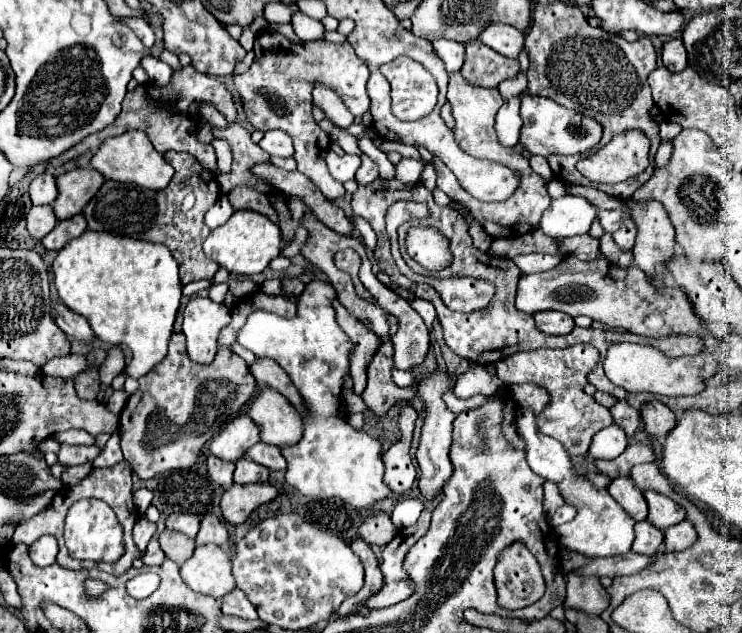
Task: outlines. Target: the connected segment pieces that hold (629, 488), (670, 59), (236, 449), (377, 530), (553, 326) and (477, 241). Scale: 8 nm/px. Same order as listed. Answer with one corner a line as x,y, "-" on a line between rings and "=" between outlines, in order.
618,477
608,485
608,493
618,501
618,505
634,519
634,521
644,521
646,519
646,501
642,491
634,487
630,477
=
670,39
668,43
664,43
662,61
664,61
664,67
668,67
668,71
684,71
684,67
688,67
682,39
=
240,415
234,421
230,421
212,441
210,441
210,453
220,457
222,461
236,463
244,457
244,453
260,441
260,431
252,423
248,415
=
370,511
360,529
358,535
366,541
366,543
376,543
376,545
386,545
388,541
394,539
396,535
396,525
392,523
390,515
386,511
=
544,311
534,315
536,327
546,335
568,335
574,329
574,319
560,311
=
468,223
470,225
470,235
472,235
472,239
474,239
474,245
480,249
480,251
488,251
488,247
490,247
490,243
492,243
492,237
480,227
480,225
472,225
472,223

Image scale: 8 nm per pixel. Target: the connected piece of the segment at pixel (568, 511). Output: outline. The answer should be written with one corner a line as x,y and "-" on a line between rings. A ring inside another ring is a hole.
564,503
564,505
562,505
562,507
558,507
558,509
556,509
556,513
552,515
552,525
554,525
554,527
558,527
558,525
562,525
562,523
568,523
570,519
574,519
574,515
576,515
574,505

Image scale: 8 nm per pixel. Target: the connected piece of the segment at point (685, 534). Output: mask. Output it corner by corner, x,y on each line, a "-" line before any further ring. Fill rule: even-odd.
680,521
664,531
664,547
666,551
684,551
696,543
696,531
690,521

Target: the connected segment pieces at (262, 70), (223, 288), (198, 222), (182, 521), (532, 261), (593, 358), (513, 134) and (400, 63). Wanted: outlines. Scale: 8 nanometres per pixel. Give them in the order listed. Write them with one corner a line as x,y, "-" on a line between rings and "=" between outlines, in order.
276,31
258,33
254,51
256,59
252,67
244,75
234,77
234,89
242,97
246,119
258,131
286,131
294,139
297,170
304,173
324,193
326,199
334,201
344,197
344,185
336,183
336,179
328,175
326,153
330,151
330,139
312,119
312,87
316,85
316,81
322,81
326,87
342,97
352,113
364,113
370,107
370,99
366,93
368,67
356,57
350,43
336,45
328,41
316,41
300,45
=
214,283
210,289
208,289
208,297
216,303
224,303
224,297
228,293
228,285
226,283
=
168,151
164,157
176,169
166,189
150,191
150,189
128,187
118,181
106,181
82,211
88,221
88,229
166,245
172,257
180,265
182,285
190,281
198,281
198,279
212,279
218,269
218,263
204,255
202,243
210,235
210,229
204,223
204,213
220,197
216,175
206,171
198,163
198,159
188,153
=
174,513
166,519
166,527
172,531
180,531
180,533
188,535
190,539
194,539
196,531
200,529
200,519
196,515
190,515
190,513
180,513
180,515
=
530,253
530,255
518,255
514,257
516,267
522,269
522,275
530,275
530,273
540,273
540,271
548,271
554,269
562,263
560,255
544,255
544,253
=
572,345
566,349
536,349
536,351
522,351
510,355
508,359
500,359
496,363
498,377
504,383
516,383
516,379
536,383
550,393
550,401
544,411
538,413
538,429
552,437
560,439
564,449
570,457
584,455
590,447
590,439
604,427
612,425
612,413
604,405
600,405
594,397
584,393
588,385
588,373
596,369
600,353
592,345
=
520,97
506,99
506,105
500,107
496,115
496,133
502,145
516,145
520,139
522,119
518,115
520,109
=
400,57
381,66
391,86
391,108
400,120
416,121
436,107
436,79
414,59

